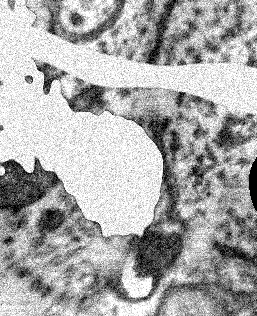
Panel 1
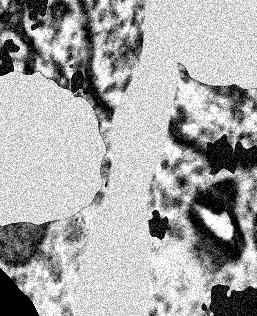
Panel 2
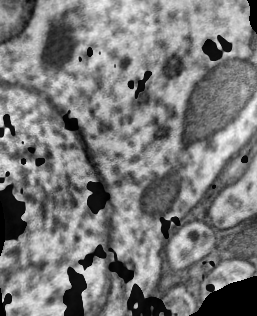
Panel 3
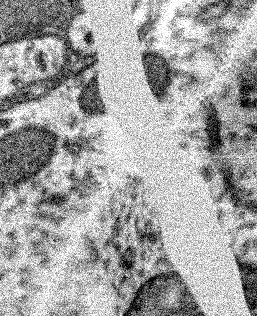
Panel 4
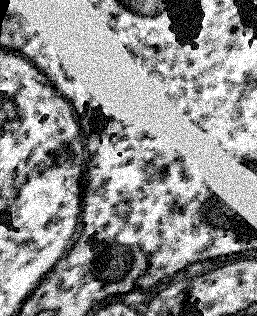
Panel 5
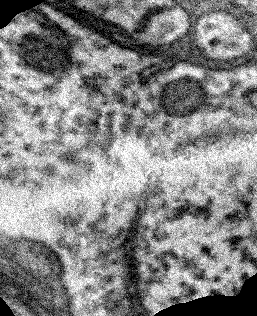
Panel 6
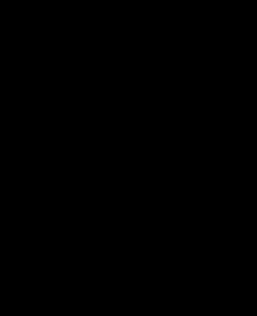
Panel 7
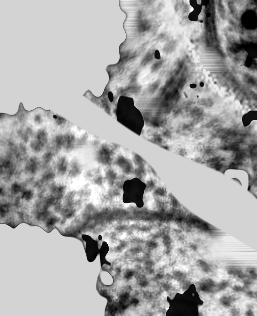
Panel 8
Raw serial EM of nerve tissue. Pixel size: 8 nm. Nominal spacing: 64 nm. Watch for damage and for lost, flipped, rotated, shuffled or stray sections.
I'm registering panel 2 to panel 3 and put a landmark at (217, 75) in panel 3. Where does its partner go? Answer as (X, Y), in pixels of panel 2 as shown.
(31, 237)

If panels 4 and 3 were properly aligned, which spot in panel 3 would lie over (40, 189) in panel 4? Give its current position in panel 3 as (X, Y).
(189, 72)

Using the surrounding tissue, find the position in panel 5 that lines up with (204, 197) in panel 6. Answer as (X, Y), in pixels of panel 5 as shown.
(35, 185)

